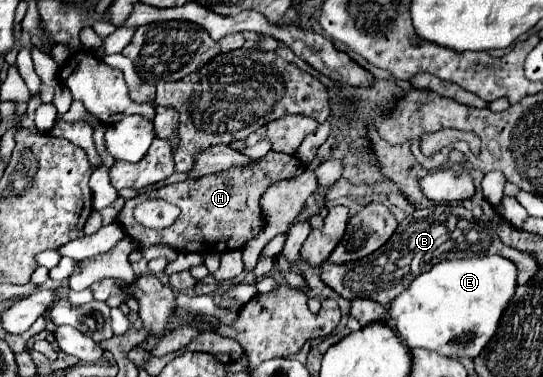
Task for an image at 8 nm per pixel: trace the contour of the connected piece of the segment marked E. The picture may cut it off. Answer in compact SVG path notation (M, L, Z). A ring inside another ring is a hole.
M482 256L482 258L464 258L464 260L444 260L432 266L428 272L420 274L406 292L394 298L390 306L390 318L396 324L398 334L410 348L428 348L442 356L450 358L476 358L486 342L496 334L498 322L510 304L510 298L516 290L518 268L514 262L502 256Z

